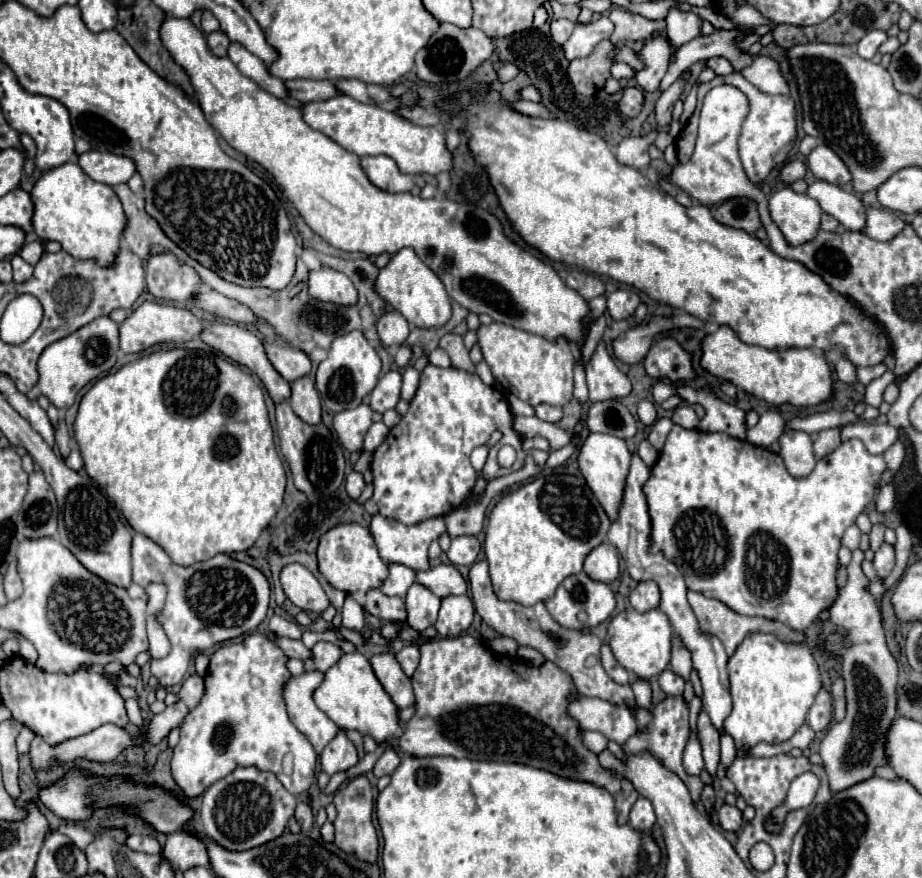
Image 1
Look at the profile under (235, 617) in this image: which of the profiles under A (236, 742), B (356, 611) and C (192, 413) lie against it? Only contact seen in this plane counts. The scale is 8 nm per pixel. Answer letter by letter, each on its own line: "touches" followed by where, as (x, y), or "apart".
A: touches (245, 634)
B: apart
C: touches (174, 561)

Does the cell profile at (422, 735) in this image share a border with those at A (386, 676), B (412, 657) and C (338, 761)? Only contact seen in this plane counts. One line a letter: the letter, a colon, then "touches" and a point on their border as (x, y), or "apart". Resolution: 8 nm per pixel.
A: touches (413, 690)
B: touches (419, 659)
C: apart

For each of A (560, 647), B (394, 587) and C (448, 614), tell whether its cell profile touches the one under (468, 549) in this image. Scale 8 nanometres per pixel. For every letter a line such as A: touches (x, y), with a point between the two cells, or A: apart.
A: touches (473, 562)
B: apart
C: apart

